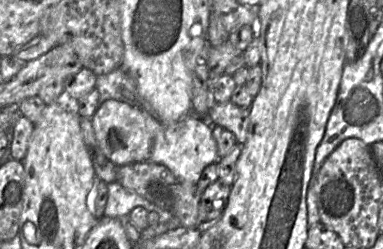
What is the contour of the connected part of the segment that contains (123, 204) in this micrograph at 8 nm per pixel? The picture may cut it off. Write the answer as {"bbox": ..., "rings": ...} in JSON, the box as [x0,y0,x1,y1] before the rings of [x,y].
{"bbox":[104,181,175,223],"rings":[[[117,181],[108,183],[108,200],[104,211],[105,216],[128,218],[130,212],[137,206],[143,206],[148,212],[156,211],[160,216],[160,223],[171,221],[175,217],[172,212],[157,206],[134,191],[126,189]]]}

